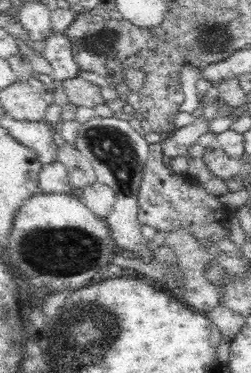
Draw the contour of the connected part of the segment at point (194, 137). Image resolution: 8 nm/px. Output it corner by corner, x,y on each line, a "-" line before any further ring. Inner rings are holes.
204,116
197,117
191,125
175,130
171,135
167,135
161,141
162,155
170,158
188,157
189,162
196,162
197,159
190,157
187,148
198,143
199,137
205,133
209,133
209,124
212,121

